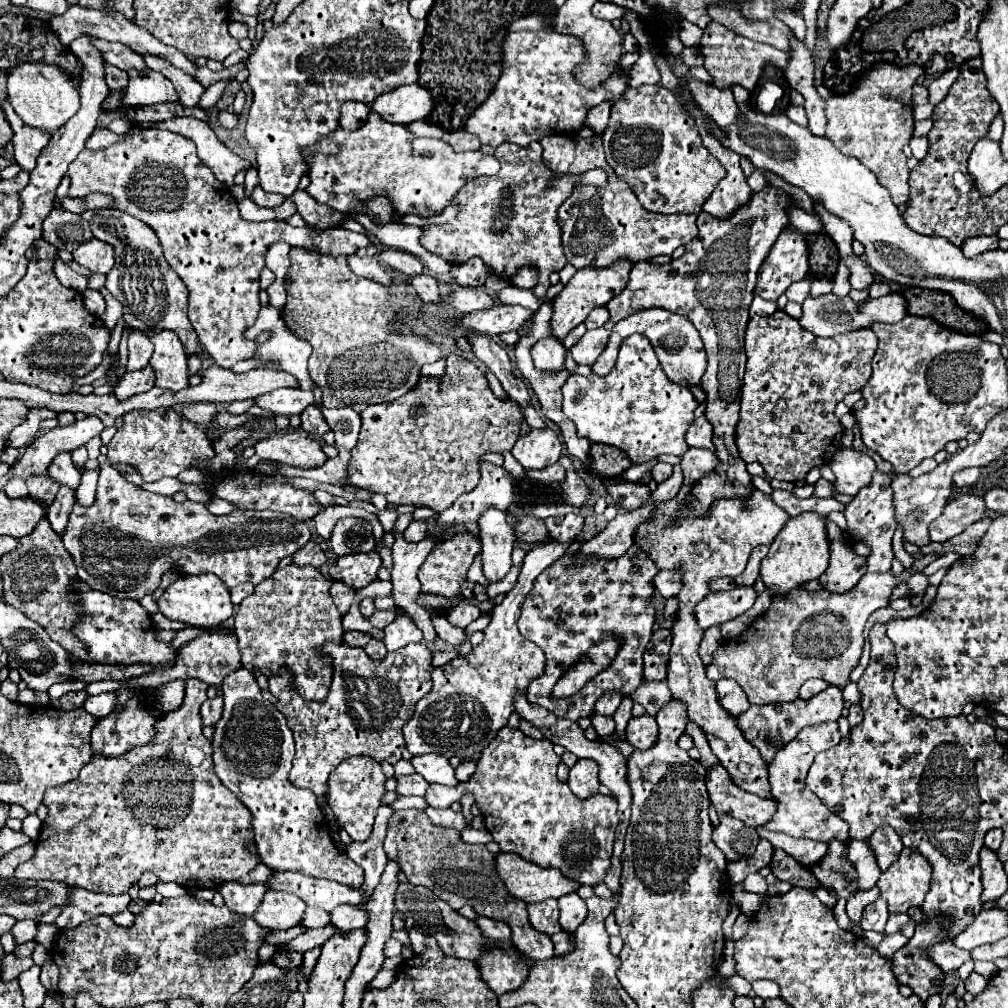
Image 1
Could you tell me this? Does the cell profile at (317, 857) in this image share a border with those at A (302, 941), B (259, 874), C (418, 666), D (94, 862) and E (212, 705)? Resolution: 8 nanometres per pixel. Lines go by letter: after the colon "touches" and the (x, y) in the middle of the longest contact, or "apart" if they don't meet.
A: apart
B: touches (267, 866)
C: touches (294, 754)
D: touches (238, 798)
E: touches (222, 709)

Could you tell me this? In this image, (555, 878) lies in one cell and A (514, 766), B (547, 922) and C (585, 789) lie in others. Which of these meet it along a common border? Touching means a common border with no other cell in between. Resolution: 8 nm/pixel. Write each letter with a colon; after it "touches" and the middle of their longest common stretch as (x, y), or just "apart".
A: touches (543, 867)
B: touches (543, 900)
C: apart

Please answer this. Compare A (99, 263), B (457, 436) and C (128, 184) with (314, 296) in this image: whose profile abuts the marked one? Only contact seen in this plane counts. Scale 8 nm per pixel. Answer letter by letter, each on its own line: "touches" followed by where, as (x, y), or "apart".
A: apart
B: touches (394, 399)
C: touches (319, 251)

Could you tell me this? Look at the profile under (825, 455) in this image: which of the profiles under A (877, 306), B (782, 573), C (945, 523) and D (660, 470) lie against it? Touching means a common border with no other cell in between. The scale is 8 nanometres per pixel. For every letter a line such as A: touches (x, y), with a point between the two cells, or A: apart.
A: touches (847, 333)
B: apart
C: apart
D: apart

